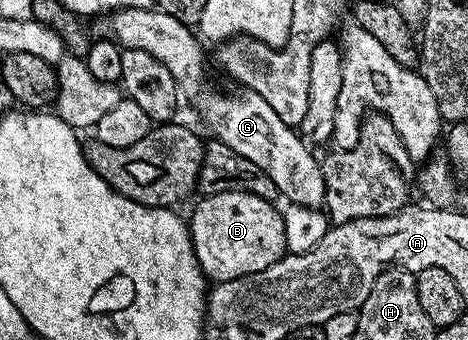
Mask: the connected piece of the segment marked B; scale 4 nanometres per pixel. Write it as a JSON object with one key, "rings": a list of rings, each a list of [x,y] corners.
{"rings":[[[225,191],[204,196],[203,201],[195,205],[189,216],[189,228],[193,251],[197,255],[199,270],[212,282],[232,281],[238,277],[248,277],[257,271],[265,271],[265,267],[273,267],[287,253],[285,243],[285,223],[283,214],[270,201],[261,199],[261,195],[253,195],[245,191]]]}

